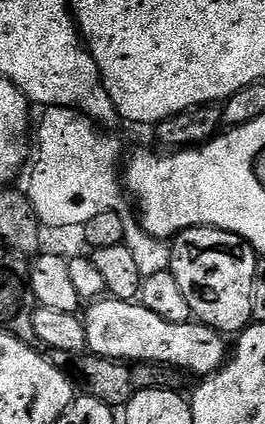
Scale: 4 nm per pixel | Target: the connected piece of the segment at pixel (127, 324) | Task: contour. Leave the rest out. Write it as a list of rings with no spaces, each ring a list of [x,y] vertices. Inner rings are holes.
[[[95,300],[91,304],[94,306],[84,313],[86,349],[93,356],[107,357],[113,361],[169,365],[187,374],[195,373],[198,379],[217,373],[226,364],[227,338],[218,330],[201,323],[168,323],[138,301],[106,300]]]

